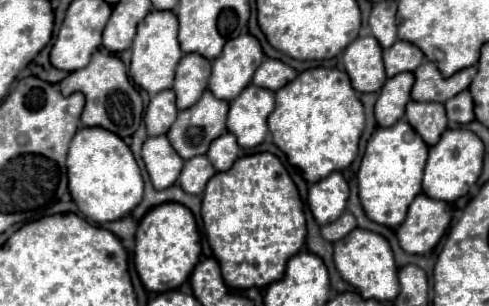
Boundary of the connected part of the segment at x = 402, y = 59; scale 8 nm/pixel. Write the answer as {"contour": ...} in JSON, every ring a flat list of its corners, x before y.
{"contour":[[397,41,393,47,383,51,383,63,385,63,387,77,395,77,397,73,403,73,403,71,413,73,423,61,425,57,421,49,417,49,415,45,407,41]]}

